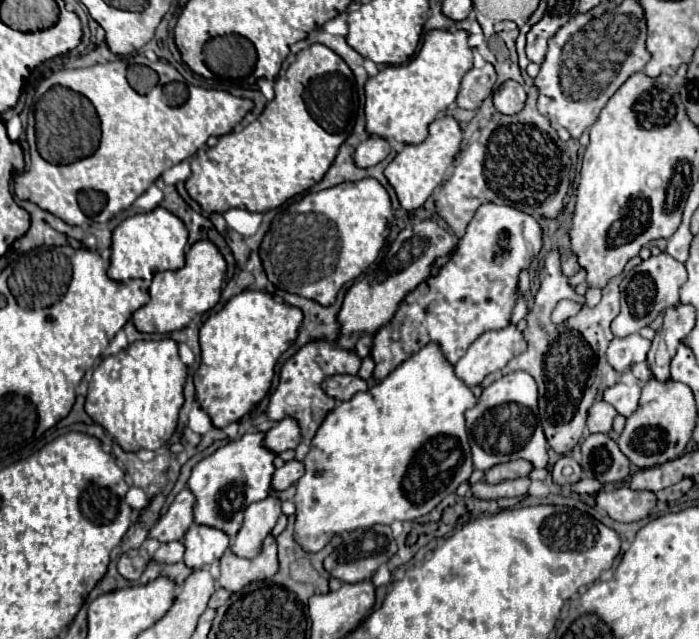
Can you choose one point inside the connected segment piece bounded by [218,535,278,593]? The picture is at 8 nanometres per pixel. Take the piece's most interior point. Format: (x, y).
(235, 572)

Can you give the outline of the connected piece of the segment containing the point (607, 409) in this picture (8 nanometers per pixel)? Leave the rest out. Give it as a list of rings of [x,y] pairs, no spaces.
[[[596,401],[588,413],[588,431],[590,433],[610,433],[612,421],[616,415],[618,415],[618,411],[610,403]]]

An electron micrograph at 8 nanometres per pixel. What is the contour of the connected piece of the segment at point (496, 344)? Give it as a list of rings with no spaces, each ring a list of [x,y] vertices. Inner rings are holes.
[[[514,325],[484,333],[454,365],[454,373],[468,387],[476,387],[488,373],[502,369],[512,357],[522,353],[522,349],[526,349],[526,341]]]

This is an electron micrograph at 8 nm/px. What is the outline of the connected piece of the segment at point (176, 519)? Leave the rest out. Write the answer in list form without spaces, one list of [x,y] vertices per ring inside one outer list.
[[[182,489],[168,511],[158,519],[158,523],[150,529],[150,537],[160,543],[180,541],[186,533],[186,529],[192,525],[192,507],[194,507],[194,495],[188,489]]]

